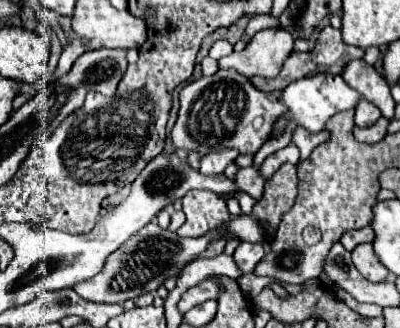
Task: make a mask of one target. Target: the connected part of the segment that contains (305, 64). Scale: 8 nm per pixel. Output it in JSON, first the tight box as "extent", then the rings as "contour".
{"extent":[253,27,365,93],"contour":[[[325,27],[319,35],[319,41],[315,45],[313,51],[309,53],[293,53],[285,63],[283,63],[283,71],[279,73],[279,77],[273,77],[273,79],[267,79],[267,77],[253,77],[253,85],[259,87],[261,91],[265,93],[271,93],[271,91],[281,91],[285,85],[297,81],[297,79],[303,79],[303,77],[309,77],[309,75],[317,75],[317,73],[341,73],[345,69],[345,63],[353,61],[353,59],[363,59],[365,51],[361,51],[359,47],[351,47],[351,45],[345,45],[343,39],[341,39],[341,31],[333,29],[333,27]]]}

